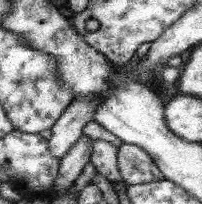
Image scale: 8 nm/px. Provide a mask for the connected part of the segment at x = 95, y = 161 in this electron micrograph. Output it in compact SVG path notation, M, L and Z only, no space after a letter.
M91 139L90 146L90 161L97 169L97 174L106 177L113 187L117 187L116 184L124 184L118 173L118 148L100 139Z

